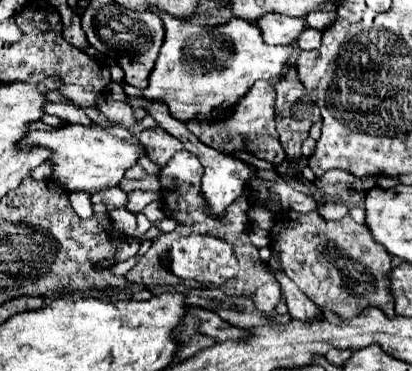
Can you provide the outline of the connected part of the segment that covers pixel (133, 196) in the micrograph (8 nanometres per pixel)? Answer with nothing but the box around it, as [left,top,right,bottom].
[126,191,160,213]

